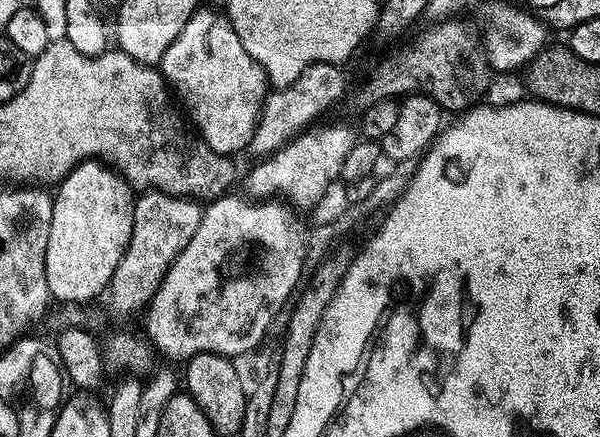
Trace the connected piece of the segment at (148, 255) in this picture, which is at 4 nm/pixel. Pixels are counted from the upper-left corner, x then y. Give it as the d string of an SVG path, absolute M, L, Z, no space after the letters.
M147 191L136 196L131 241L106 287L105 301L111 314L131 317L146 310L175 257L179 257L187 241L195 237L202 210L200 202L180 199L177 195L165 195L162 191Z

